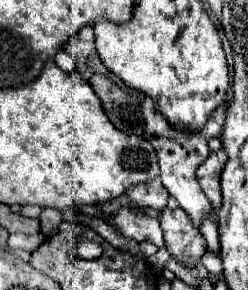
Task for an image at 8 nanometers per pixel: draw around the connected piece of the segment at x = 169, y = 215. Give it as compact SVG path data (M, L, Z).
M169 197L165 211L161 213L161 229L167 243L167 251L185 267L195 267L207 249L205 237L191 223L189 215Z

